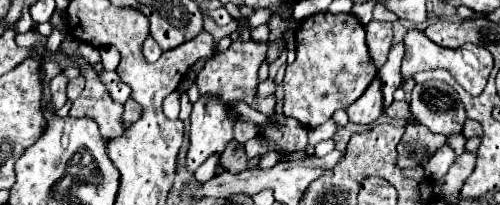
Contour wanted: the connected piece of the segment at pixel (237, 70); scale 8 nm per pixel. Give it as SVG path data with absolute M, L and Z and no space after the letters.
M234 40L232 46L226 52L216 52L206 64L204 68L198 72L196 84L200 90L200 96L214 96L220 98L228 108L234 108L238 102L246 102L250 108L262 112L262 114L274 114L274 106L276 106L276 96L268 96L268 98L258 98L256 90L258 90L258 68L266 58L266 50L268 44L266 42L240 42Z

